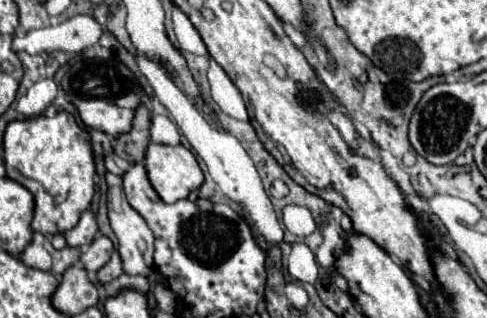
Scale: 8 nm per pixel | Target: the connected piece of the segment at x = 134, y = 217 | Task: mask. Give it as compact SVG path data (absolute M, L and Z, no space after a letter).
M124 193L120 195L120 199L108 197L108 219L110 219L114 235L118 237L118 253L120 253L122 263L124 263L124 273L128 273L128 275L150 275L154 271L154 261L152 261L154 237L152 237L152 231L148 229L146 221L140 217L140 213L130 207Z

